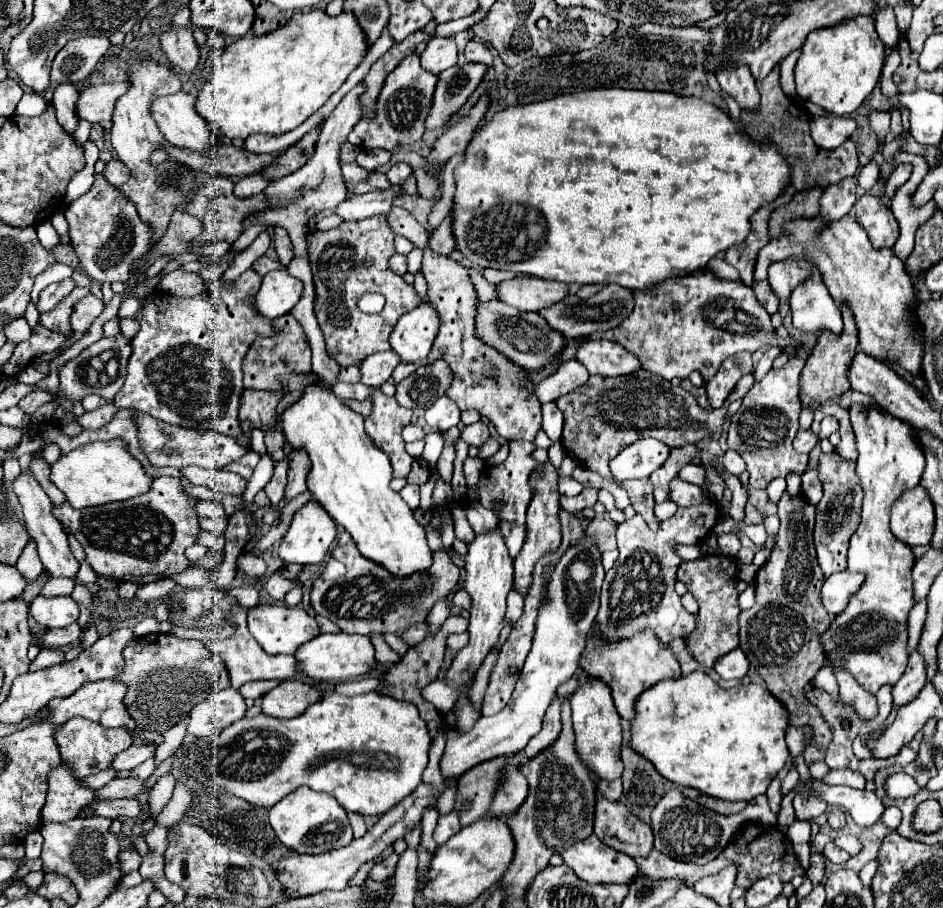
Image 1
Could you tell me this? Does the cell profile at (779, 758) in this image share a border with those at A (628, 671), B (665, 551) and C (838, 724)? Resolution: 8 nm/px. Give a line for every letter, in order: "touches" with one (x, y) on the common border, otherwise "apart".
A: touches (648, 688)
B: touches (691, 672)
C: apart

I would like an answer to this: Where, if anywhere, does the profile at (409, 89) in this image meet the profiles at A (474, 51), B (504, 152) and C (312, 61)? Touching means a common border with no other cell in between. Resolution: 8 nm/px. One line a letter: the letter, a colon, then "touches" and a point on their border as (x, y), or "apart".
A: apart
B: apart
C: apart

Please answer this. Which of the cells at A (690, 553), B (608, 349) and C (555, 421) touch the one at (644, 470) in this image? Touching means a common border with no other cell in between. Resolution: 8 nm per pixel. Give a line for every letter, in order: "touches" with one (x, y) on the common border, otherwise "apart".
A: apart
B: apart
C: apart

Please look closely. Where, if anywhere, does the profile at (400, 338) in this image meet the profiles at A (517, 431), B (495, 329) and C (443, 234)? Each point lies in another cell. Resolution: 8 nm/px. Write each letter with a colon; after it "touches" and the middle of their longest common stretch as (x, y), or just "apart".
A: touches (435, 335)
B: apart
C: apart

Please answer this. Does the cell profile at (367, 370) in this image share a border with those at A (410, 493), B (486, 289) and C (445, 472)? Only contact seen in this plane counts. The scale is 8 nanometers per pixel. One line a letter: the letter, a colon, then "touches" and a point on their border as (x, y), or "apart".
A: apart
B: apart
C: apart

